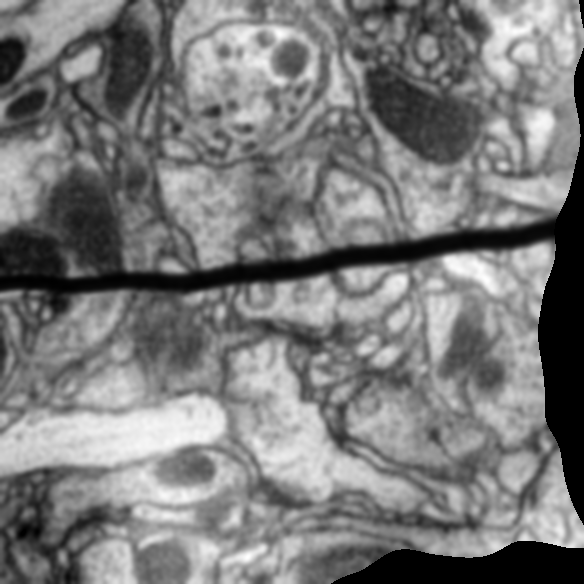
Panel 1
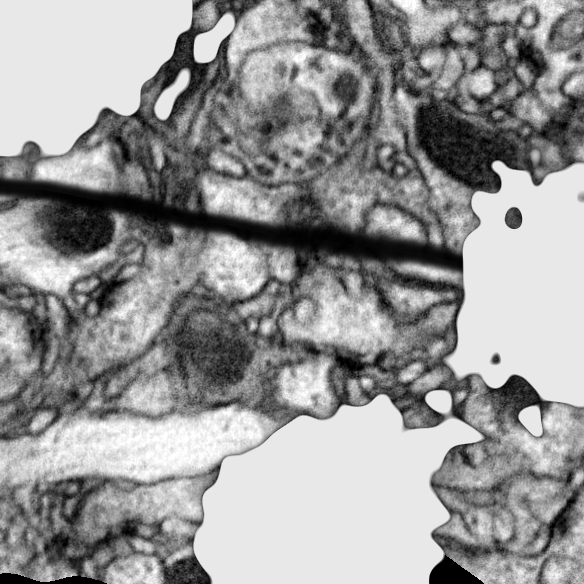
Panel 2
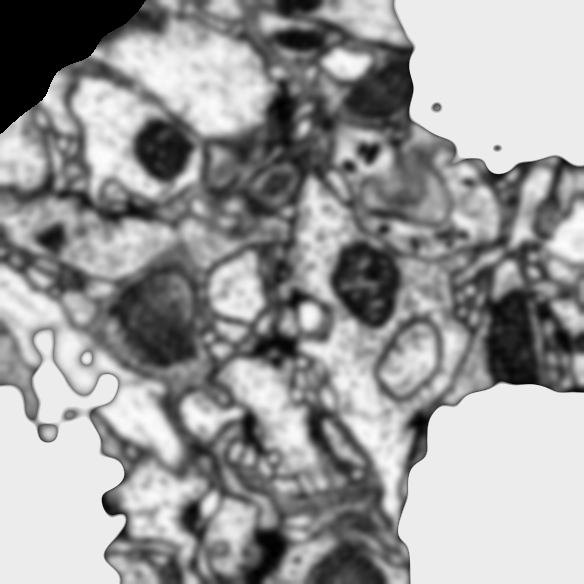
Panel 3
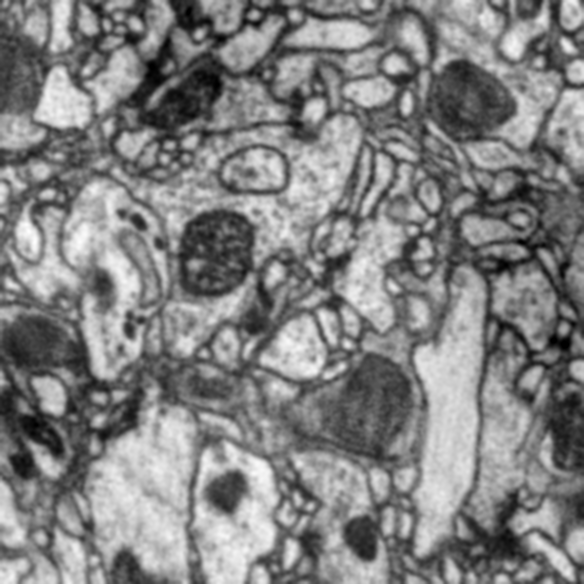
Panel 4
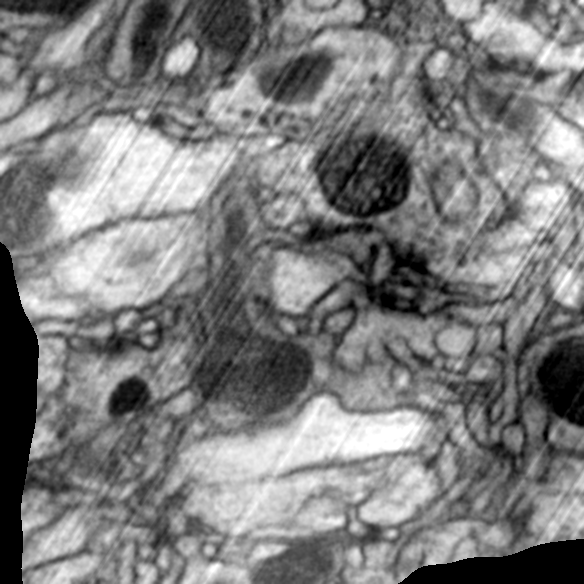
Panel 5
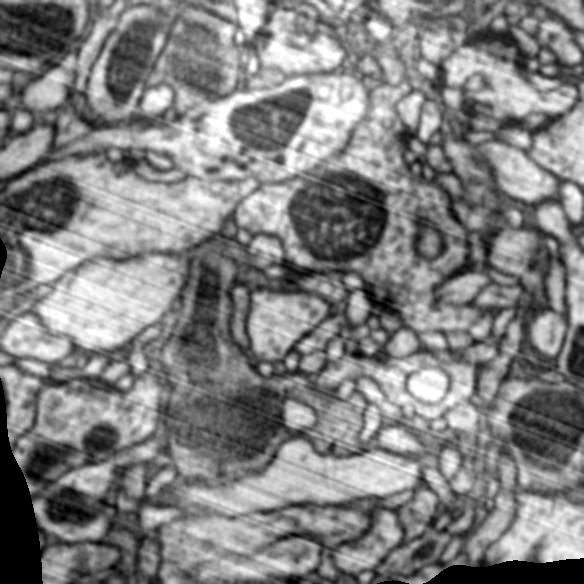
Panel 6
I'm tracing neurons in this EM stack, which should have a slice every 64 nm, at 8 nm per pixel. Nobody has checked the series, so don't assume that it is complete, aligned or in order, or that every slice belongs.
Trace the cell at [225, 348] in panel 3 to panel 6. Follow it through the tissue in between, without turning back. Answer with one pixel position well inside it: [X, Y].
[311, 364]

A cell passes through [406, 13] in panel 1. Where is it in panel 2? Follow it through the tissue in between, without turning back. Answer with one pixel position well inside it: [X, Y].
[452, 73]

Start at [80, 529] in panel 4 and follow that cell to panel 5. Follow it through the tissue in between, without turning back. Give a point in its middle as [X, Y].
[84, 96]

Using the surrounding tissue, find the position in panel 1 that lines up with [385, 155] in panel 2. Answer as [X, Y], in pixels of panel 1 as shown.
[337, 118]

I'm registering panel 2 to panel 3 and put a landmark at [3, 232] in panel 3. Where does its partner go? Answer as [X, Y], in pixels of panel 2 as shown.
[36, 400]

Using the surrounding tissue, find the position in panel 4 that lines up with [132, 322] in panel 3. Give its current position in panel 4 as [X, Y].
[383, 422]

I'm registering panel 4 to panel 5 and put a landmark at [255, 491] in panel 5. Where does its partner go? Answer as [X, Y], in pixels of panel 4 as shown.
[486, 443]

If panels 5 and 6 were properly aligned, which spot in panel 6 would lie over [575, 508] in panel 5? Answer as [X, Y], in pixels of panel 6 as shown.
[547, 554]

